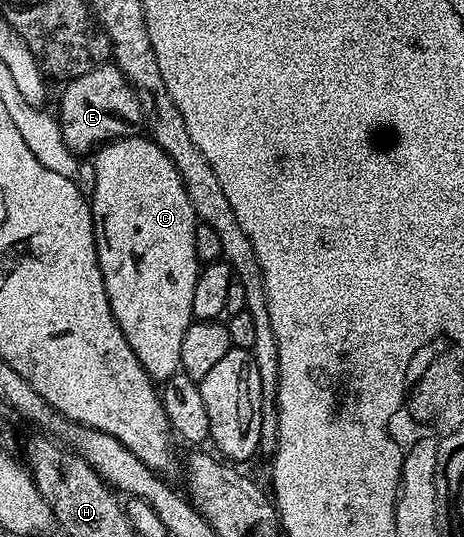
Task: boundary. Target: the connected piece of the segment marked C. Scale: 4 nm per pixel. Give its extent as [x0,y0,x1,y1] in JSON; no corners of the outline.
[91,137,199,381]

